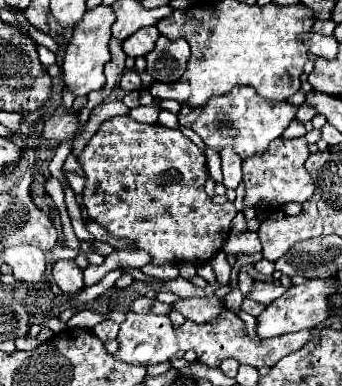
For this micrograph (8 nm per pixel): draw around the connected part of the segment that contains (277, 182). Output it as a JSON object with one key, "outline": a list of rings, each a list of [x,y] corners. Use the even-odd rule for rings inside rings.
{"outline":[[[304,137],[298,139],[274,139],[270,147],[252,157],[242,161],[242,171],[244,171],[244,207],[254,207],[260,211],[266,209],[278,209],[286,203],[304,203],[306,199],[312,197],[314,193],[314,181],[310,173],[304,169],[304,161],[308,159],[310,149],[308,141]]]}

